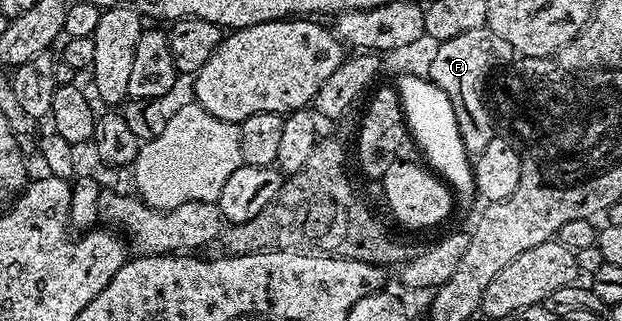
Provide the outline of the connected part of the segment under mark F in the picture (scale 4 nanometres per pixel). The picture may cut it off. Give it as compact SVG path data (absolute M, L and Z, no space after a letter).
M486 27L467 31L467 35L455 35L455 39L442 41L434 49L437 50L429 61L427 77L450 99L458 120L459 135L462 136L463 147L466 148L467 153L479 154L495 136L495 129L493 129L495 117L487 104L485 76L496 65L505 65L509 60L514 60L515 54L511 43L507 43L507 39L499 39L499 35L495 35Z

